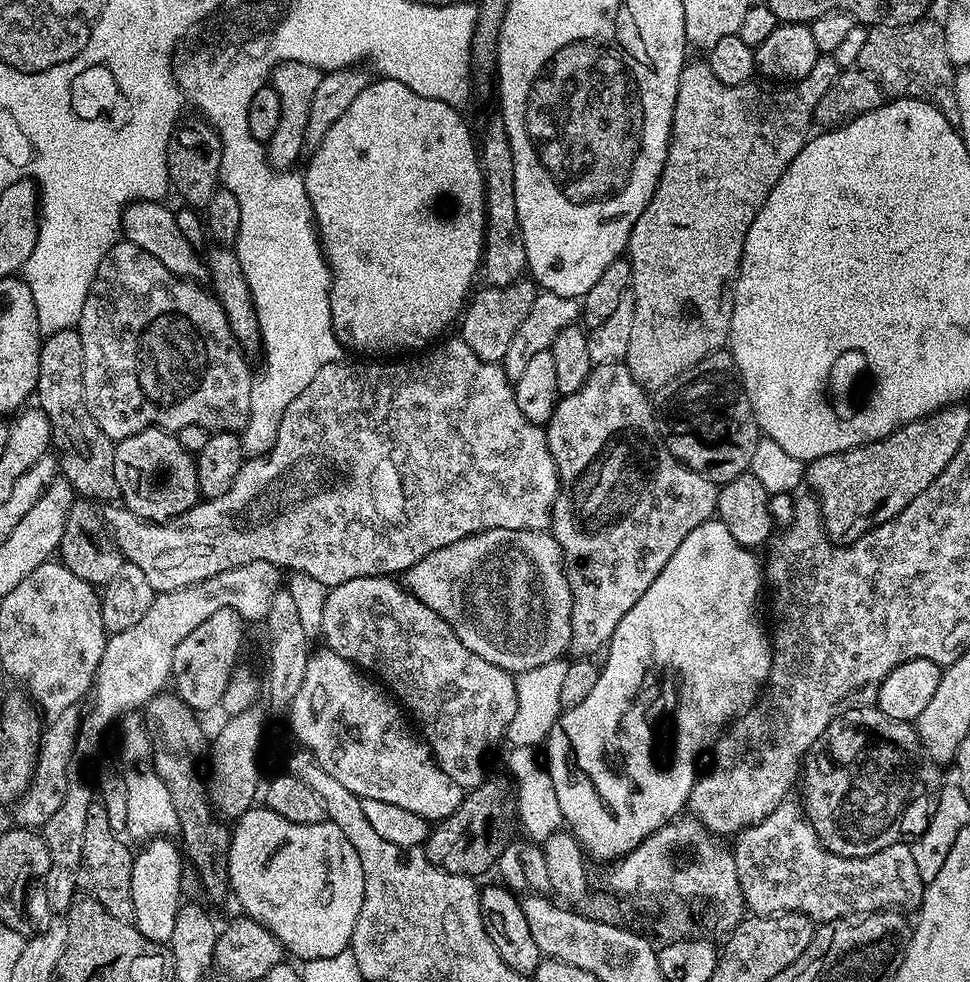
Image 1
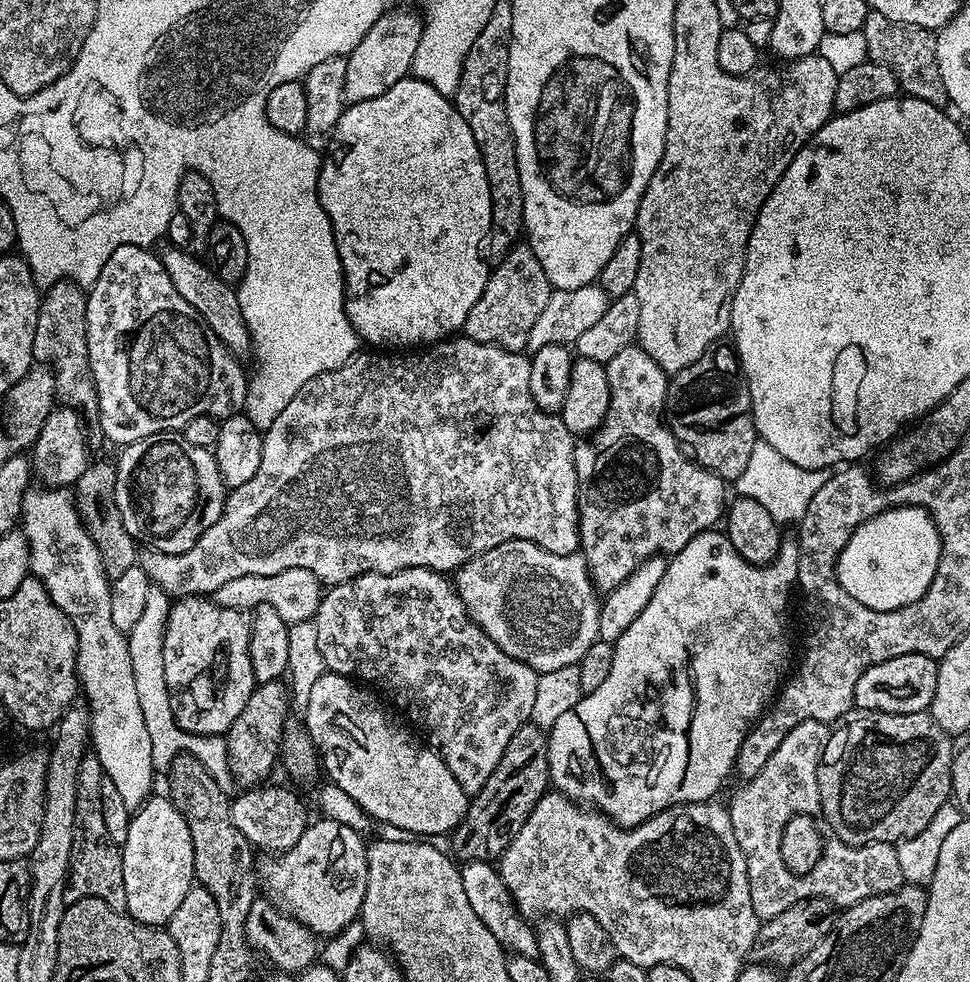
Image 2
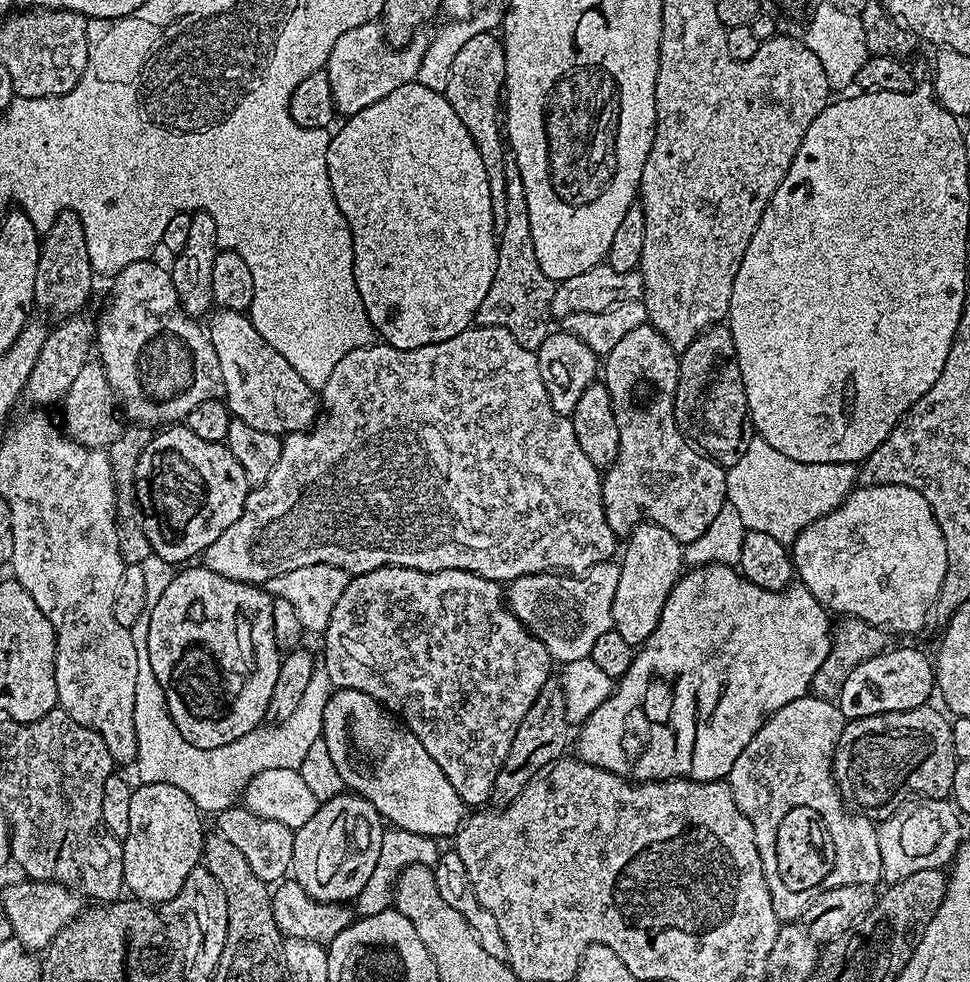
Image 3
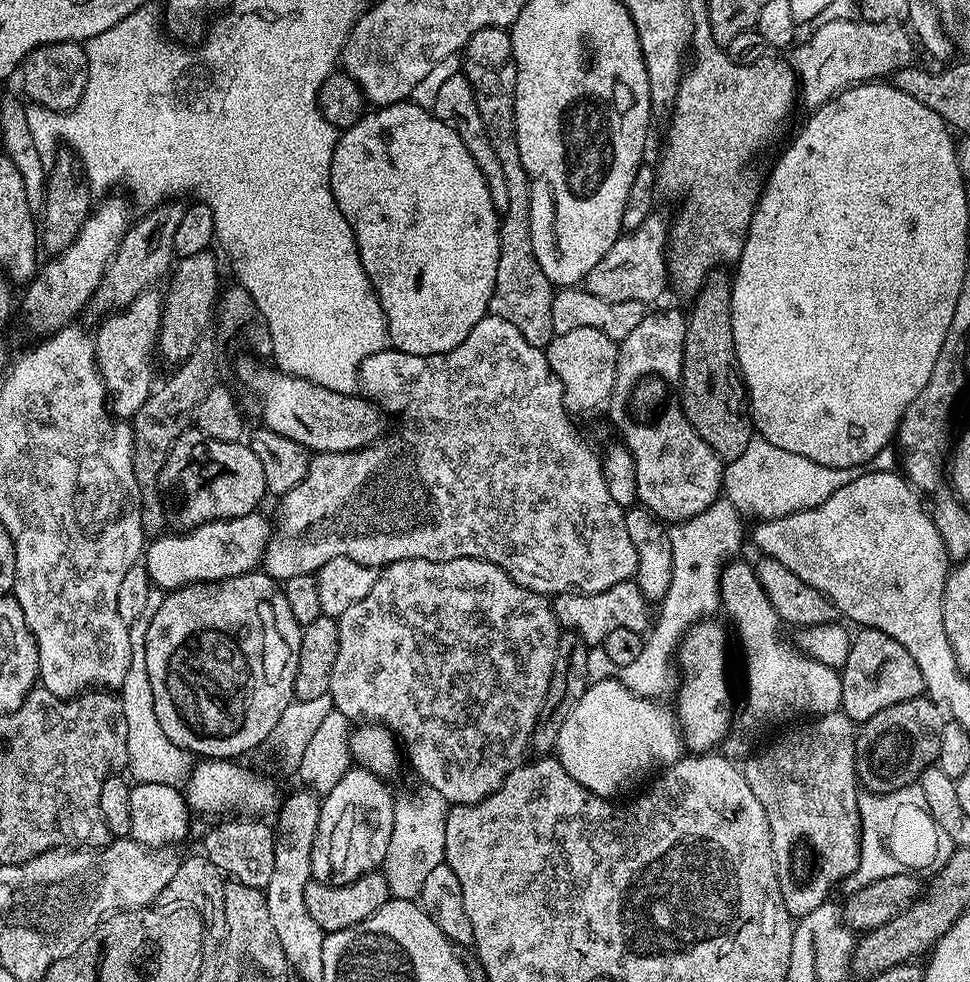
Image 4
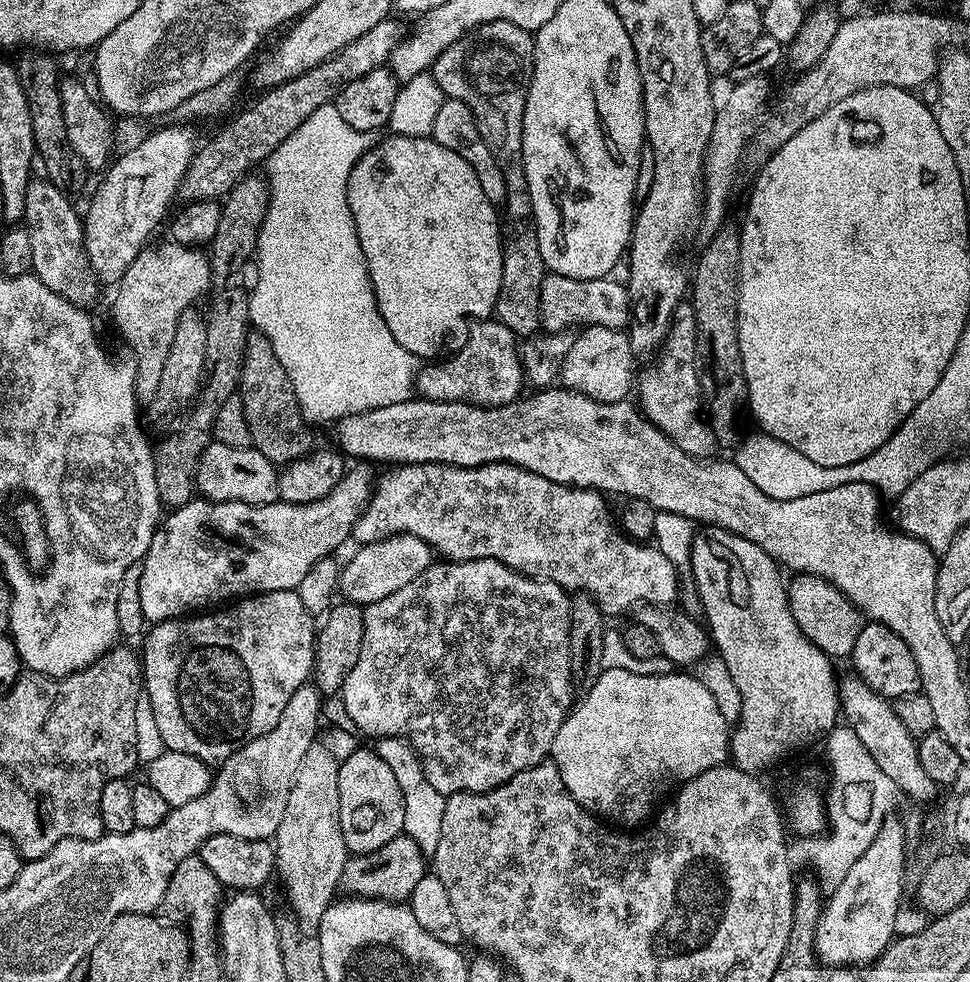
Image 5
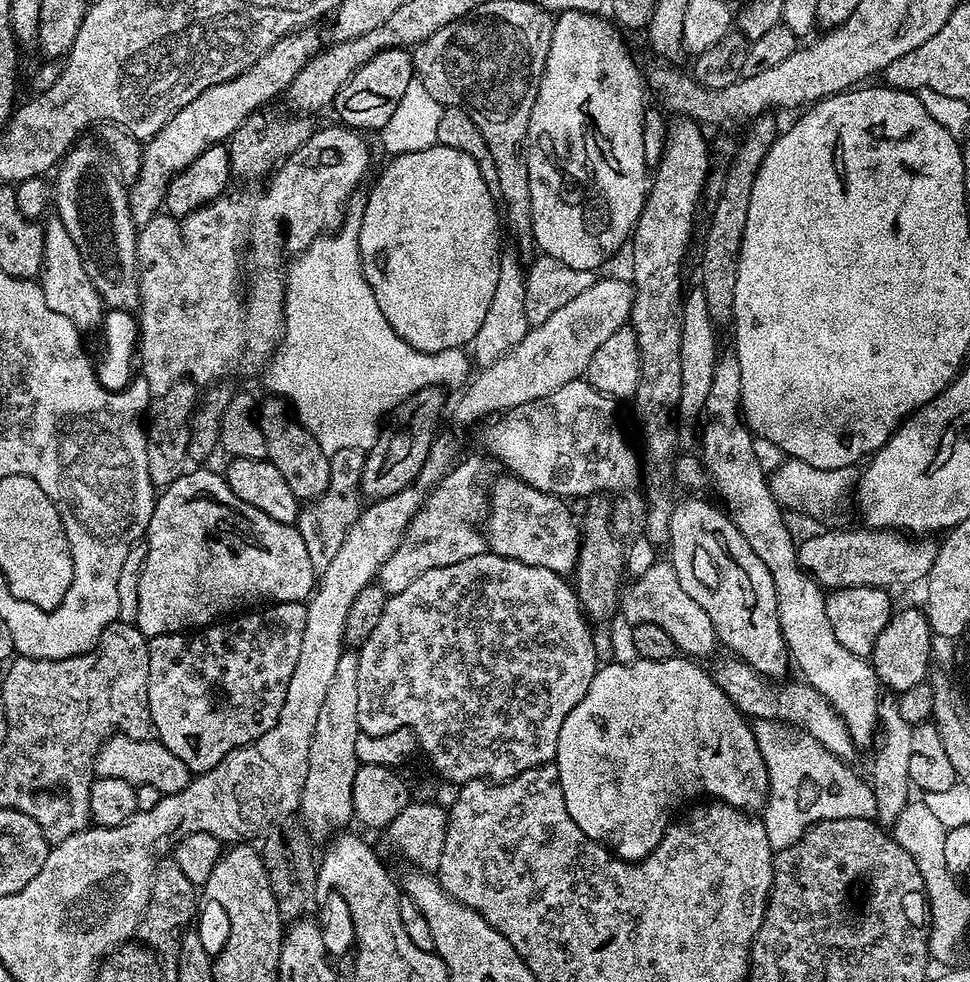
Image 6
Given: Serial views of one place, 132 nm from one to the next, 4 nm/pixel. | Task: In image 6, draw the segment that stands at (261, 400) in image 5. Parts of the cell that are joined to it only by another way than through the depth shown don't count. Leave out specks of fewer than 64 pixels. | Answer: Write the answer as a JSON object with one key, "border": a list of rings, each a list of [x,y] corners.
{"border":[[[268,398],[258,408],[262,435],[266,438],[266,459],[274,466],[278,466],[282,478],[294,490],[296,499],[301,502],[311,502],[321,496],[330,478],[330,459],[314,442],[311,434],[304,429],[299,420],[290,411],[289,405],[279,398]]]}

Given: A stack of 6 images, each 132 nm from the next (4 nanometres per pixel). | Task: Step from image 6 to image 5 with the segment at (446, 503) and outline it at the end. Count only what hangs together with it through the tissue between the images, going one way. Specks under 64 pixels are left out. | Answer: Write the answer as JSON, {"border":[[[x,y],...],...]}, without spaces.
{"border":[[[410,534],[391,536],[373,544],[361,544],[355,550],[357,552],[348,561],[343,561],[340,570],[340,586],[338,592],[347,603],[359,604],[361,606],[378,602],[382,598],[389,596],[389,594],[394,594],[394,590],[402,590],[402,586],[406,586],[406,582],[414,582],[414,578],[418,578],[418,574],[422,574],[422,570],[426,570],[434,563],[432,547],[426,542],[422,542],[422,538],[411,536]]]}

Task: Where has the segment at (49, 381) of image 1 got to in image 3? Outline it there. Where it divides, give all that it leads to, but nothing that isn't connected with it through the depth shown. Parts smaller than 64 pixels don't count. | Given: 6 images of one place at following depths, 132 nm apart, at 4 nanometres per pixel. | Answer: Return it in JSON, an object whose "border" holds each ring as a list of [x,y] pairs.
{"border":[[[58,214],[54,226],[50,226],[50,230],[42,236],[38,274],[34,278],[35,307],[52,316],[60,316],[56,318],[81,315],[92,296],[94,270],[90,266],[91,259],[92,255],[86,254],[86,232],[82,230],[78,214]]]}

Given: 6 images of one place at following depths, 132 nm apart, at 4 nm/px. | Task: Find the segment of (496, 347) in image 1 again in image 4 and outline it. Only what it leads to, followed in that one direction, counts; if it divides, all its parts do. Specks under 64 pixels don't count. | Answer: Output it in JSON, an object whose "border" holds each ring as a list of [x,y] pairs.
{"border":[[[483,28],[478,30],[462,49],[462,74],[470,82],[474,90],[474,98],[478,102],[478,114],[482,114],[482,126],[486,126],[486,134],[490,138],[490,146],[494,146],[494,154],[498,154],[498,162],[502,166],[502,175],[506,177],[506,191],[510,198],[510,206],[500,216],[500,257],[498,258],[498,274],[494,282],[494,290],[488,307],[491,315],[502,318],[530,342],[530,346],[547,349],[552,341],[553,331],[550,322],[550,306],[554,295],[554,285],[546,274],[542,274],[542,266],[538,266],[538,258],[534,254],[534,242],[530,230],[530,210],[532,209],[532,187],[526,174],[526,166],[522,166],[522,154],[518,154],[518,138],[516,137],[516,119],[514,118],[514,98],[516,97],[516,63],[512,53],[512,38],[505,29]]]}

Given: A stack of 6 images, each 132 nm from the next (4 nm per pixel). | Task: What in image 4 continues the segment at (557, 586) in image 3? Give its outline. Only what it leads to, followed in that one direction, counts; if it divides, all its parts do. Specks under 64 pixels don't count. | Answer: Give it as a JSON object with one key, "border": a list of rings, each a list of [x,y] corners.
{"border":[[[635,579],[618,582],[618,586],[610,586],[610,590],[601,592],[562,592],[551,601],[551,605],[561,629],[576,632],[589,646],[599,645],[610,630],[629,628],[644,634],[650,628],[650,604]]]}

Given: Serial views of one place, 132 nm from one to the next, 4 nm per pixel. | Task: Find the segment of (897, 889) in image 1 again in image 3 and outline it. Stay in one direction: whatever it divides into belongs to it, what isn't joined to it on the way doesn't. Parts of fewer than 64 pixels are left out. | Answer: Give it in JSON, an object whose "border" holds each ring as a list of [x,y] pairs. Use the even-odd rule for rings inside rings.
{"border":[[[815,694],[794,698],[794,702],[786,702],[782,710],[778,710],[765,720],[758,734],[750,738],[750,746],[746,746],[742,754],[738,754],[734,766],[726,777],[727,786],[734,794],[734,802],[738,802],[738,810],[742,810],[742,814],[746,814],[754,826],[756,845],[762,858],[766,882],[774,902],[776,917],[781,922],[799,921],[807,913],[814,894],[821,890],[846,884],[875,885],[876,879],[878,881],[881,879],[884,870],[876,837],[878,828],[869,817],[848,811],[846,826],[840,830],[836,844],[830,846],[822,818],[816,812],[804,812],[798,806],[798,802],[808,802],[808,804],[832,802],[832,791],[838,787],[837,784],[830,784],[836,782],[834,753],[839,738],[844,733],[845,723],[839,703],[831,699]],[[750,766],[756,766],[756,770],[752,772]],[[804,824],[810,824],[810,830],[806,830]]]}

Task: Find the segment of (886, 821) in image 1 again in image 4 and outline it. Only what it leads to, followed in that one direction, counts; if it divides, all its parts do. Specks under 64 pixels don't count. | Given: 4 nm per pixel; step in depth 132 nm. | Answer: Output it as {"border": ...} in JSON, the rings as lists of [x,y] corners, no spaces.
{"border":[[[924,694],[886,706],[886,710],[878,710],[878,714],[863,721],[856,737],[859,783],[867,791],[878,793],[913,787],[921,774],[939,761],[945,723],[946,716],[941,705]]]}

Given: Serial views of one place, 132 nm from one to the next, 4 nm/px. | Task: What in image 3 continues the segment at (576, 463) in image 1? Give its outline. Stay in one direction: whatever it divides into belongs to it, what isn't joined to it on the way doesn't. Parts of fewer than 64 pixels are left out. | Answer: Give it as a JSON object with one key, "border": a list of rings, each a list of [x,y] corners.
{"border":[[[649,323],[638,326],[638,330],[630,330],[630,334],[626,334],[626,338],[622,338],[618,342],[618,346],[614,346],[614,350],[610,350],[607,356],[603,357],[602,382],[608,387],[608,393],[614,406],[614,418],[620,431],[620,449],[618,450],[618,458],[603,473],[602,498],[604,499],[604,509],[606,510],[606,522],[610,522],[610,530],[616,533],[617,537],[627,537],[632,529],[638,527],[646,516],[648,522],[665,527],[670,534],[674,534],[674,538],[680,540],[680,543],[684,546],[687,546],[706,534],[706,530],[709,529],[711,522],[714,521],[714,518],[718,517],[718,512],[722,510],[722,506],[726,503],[728,487],[726,486],[725,469],[717,464],[715,460],[711,460],[709,456],[705,456],[704,453],[696,451],[696,449],[688,443],[686,437],[680,432],[680,427],[676,424],[674,402],[676,401],[676,391],[678,390],[679,369],[680,357],[677,349],[672,348],[670,342],[666,342],[666,338],[662,338],[662,334],[658,334],[658,330]]]}

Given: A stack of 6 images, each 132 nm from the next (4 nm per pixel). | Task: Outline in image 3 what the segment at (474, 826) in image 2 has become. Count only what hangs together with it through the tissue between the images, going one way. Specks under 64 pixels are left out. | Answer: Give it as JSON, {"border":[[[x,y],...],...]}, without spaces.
{"border":[[[549,678],[542,686],[542,690],[538,694],[538,698],[534,698],[534,706],[530,706],[530,710],[526,710],[526,718],[522,718],[522,722],[518,726],[518,730],[514,734],[514,742],[510,742],[510,754],[506,758],[506,762],[502,766],[502,770],[496,779],[494,789],[497,797],[504,796],[505,801],[513,800],[514,797],[522,791],[533,778],[541,775],[549,766],[556,763],[565,755],[564,747],[569,747],[570,736],[568,740],[567,732],[570,731],[570,725],[567,720],[567,706],[565,701],[565,692],[563,687],[555,679]]]}

